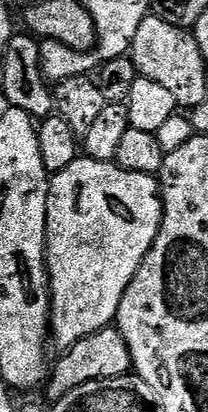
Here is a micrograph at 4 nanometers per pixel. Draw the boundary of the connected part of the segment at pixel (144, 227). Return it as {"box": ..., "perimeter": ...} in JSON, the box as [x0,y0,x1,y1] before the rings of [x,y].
{"box":[46,157,164,349],"perimeter":[[[78,157],[66,169],[55,172],[51,176],[48,184],[48,249],[46,258],[48,261],[48,287],[52,291],[52,317],[50,320],[50,339],[53,344],[56,343],[60,349],[67,349],[74,346],[82,337],[90,333],[100,331],[104,327],[113,326],[116,314],[120,308],[122,297],[134,281],[146,253],[154,245],[156,234],[160,228],[161,221],[164,220],[164,200],[160,193],[160,181],[157,176],[138,173],[137,171],[127,171],[116,166],[115,162],[100,163],[97,159],[87,157]]]}

